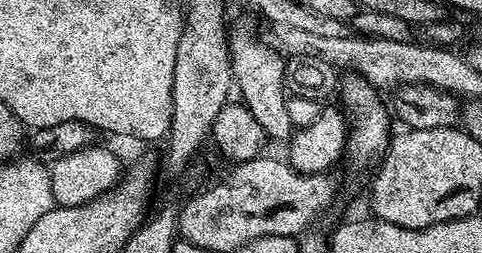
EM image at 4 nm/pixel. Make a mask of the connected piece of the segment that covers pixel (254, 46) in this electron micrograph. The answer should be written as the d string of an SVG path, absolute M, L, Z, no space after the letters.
M241 35L230 40L230 65L232 67L234 84L239 89L242 103L253 115L257 125L264 131L266 138L281 143L288 142L294 132L290 115L287 113L288 101L285 88L286 62L270 44Z

